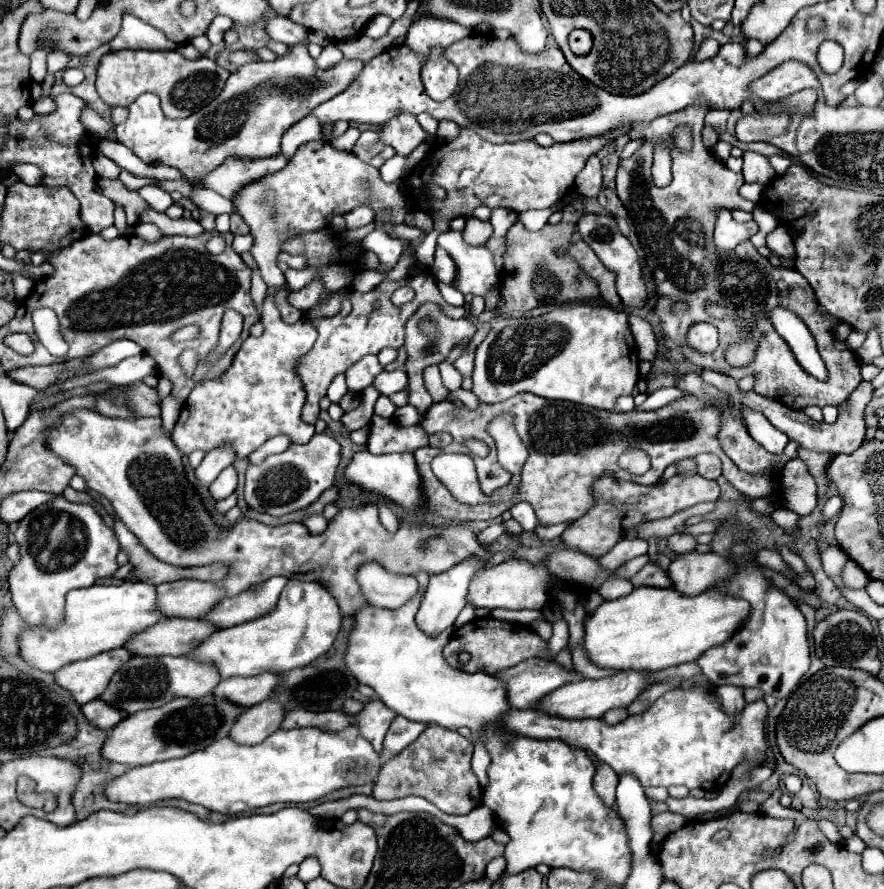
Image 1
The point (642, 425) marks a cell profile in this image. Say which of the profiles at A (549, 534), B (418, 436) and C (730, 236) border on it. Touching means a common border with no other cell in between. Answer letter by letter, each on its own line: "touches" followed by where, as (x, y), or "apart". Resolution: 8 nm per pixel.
A: touches (554, 524)
B: touches (423, 429)
C: apart

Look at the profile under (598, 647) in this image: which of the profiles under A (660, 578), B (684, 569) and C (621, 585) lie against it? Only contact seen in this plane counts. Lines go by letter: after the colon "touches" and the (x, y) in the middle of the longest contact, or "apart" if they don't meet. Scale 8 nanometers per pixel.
A: touches (652, 586)
B: touches (686, 594)
C: touches (619, 597)

